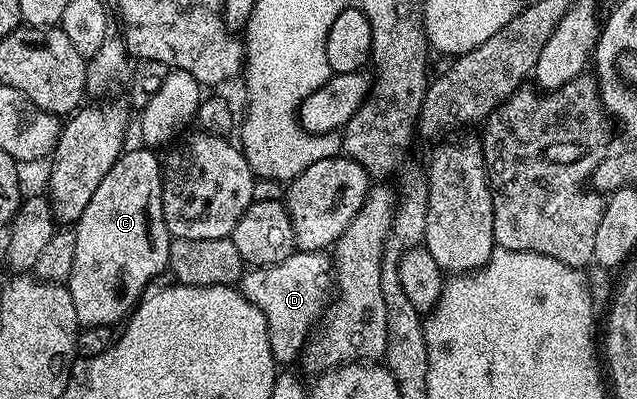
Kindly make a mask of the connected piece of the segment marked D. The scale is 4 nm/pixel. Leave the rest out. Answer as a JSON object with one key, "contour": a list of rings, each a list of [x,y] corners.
{"contour":[[[297,249],[290,257],[286,257],[286,261],[278,261],[278,265],[269,267],[253,267],[245,270],[240,278],[238,290],[266,317],[270,333],[270,353],[277,364],[292,365],[295,359],[297,362],[301,358],[313,334],[311,331],[316,318],[325,314],[333,298],[334,263],[326,256],[324,251]]]}

